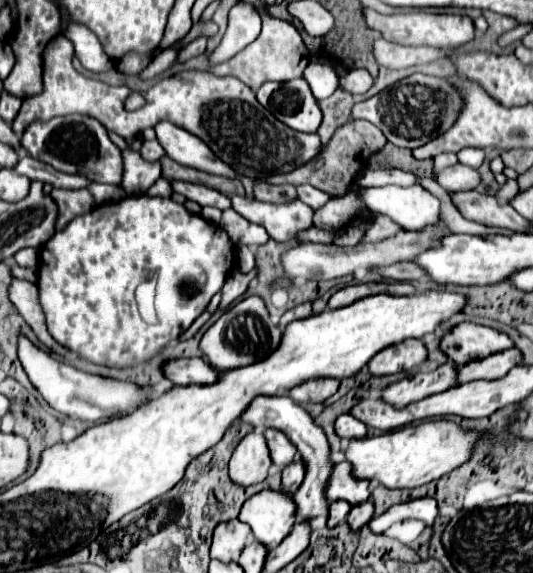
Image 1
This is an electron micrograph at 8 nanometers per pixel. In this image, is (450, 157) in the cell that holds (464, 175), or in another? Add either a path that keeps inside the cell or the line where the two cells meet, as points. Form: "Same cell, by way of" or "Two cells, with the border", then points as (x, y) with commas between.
Two cells, with the border (434, 176), (438, 174), (438, 172), (441, 172), (444, 168), (459, 163)

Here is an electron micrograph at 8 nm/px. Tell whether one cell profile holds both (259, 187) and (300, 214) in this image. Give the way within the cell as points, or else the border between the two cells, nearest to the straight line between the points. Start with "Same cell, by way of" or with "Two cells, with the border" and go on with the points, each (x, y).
Two cells, with the border (252, 196), (256, 197), (256, 200), (273, 203), (291, 202), (293, 199), (296, 199), (297, 197)

